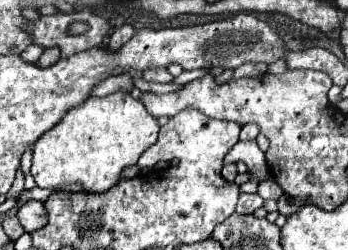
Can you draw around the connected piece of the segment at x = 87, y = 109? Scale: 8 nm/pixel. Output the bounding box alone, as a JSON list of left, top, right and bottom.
[30,93,158,193]

